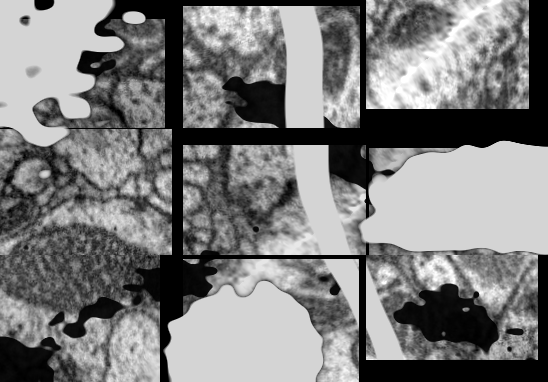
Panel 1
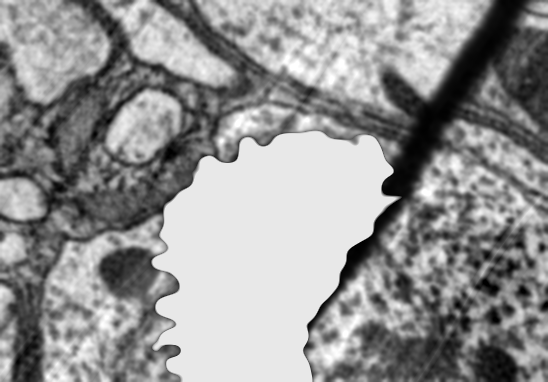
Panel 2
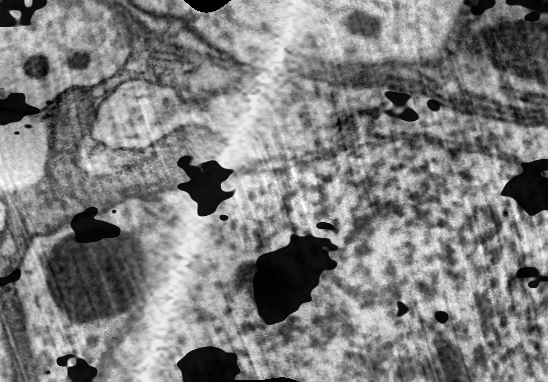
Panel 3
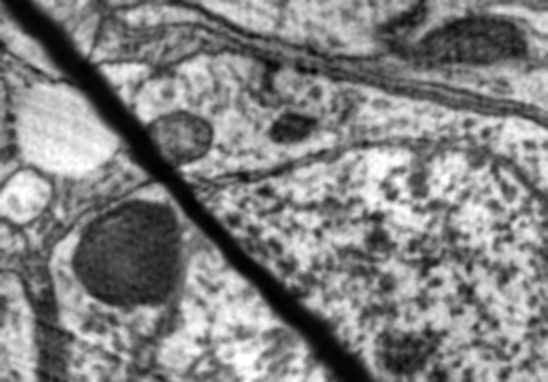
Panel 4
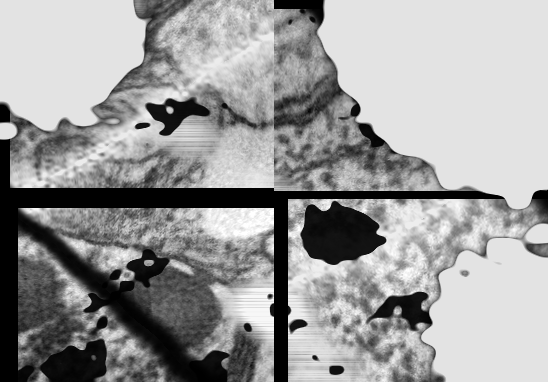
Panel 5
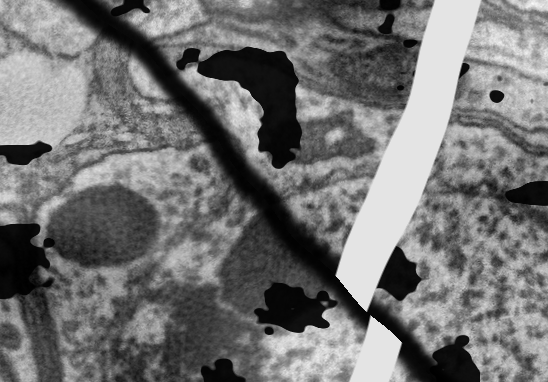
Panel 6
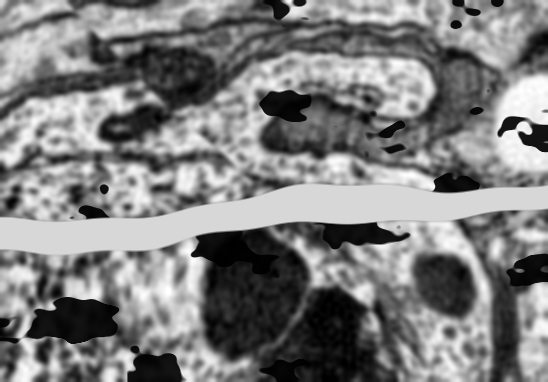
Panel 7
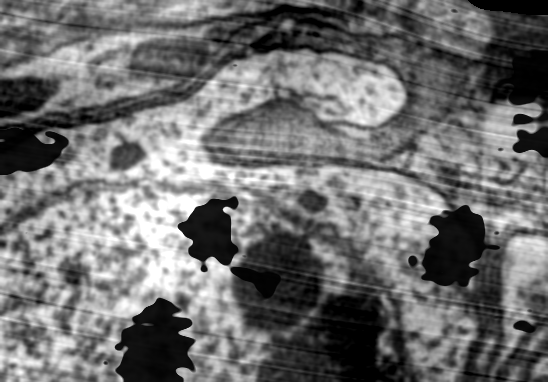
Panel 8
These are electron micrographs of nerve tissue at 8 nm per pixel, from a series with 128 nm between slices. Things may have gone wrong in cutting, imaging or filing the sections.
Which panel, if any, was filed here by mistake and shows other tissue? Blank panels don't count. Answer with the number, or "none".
1

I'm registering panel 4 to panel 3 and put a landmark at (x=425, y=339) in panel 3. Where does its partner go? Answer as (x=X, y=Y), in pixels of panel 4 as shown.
(x=386, y=342)

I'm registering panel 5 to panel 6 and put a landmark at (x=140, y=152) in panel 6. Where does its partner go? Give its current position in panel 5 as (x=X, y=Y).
(x=132, y=243)

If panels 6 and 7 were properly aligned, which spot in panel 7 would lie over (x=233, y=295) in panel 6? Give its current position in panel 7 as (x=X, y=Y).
(x=298, y=311)

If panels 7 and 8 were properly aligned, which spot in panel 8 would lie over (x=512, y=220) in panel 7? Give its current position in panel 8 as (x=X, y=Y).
(x=510, y=198)

